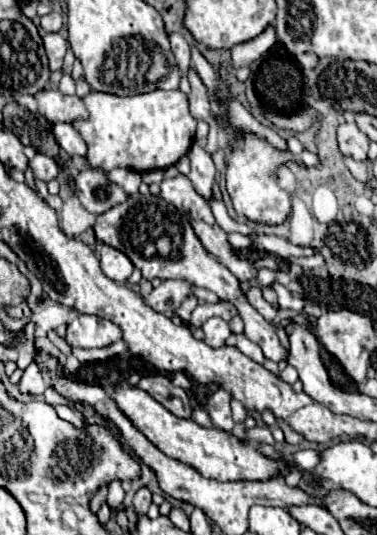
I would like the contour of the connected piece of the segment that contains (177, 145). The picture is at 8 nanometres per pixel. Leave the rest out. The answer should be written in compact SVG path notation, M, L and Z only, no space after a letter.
M91 90L81 98L89 116L71 122L87 144L85 162L91 168L113 170L129 168L135 172L149 172L173 166L193 144L197 120L189 114L187 96L181 90L153 90L135 96L115 96Z

